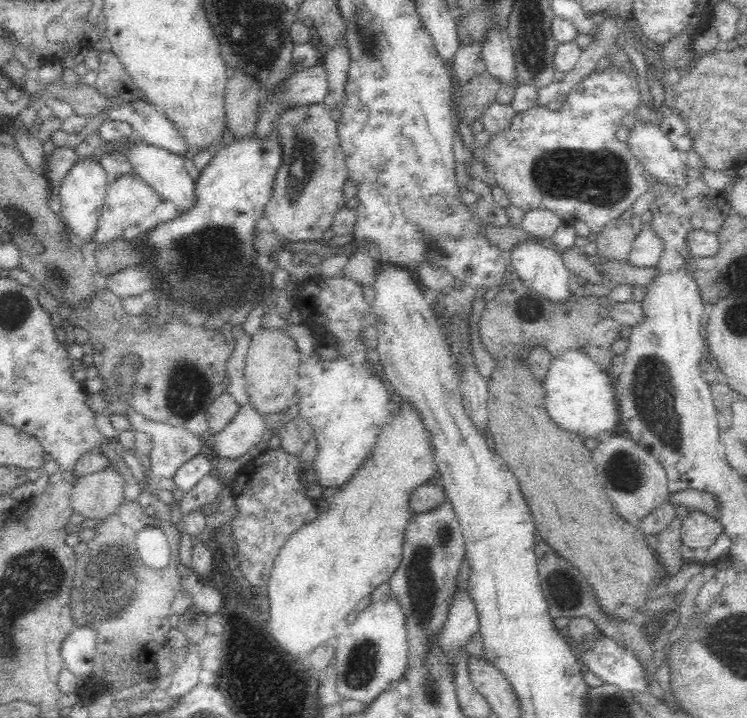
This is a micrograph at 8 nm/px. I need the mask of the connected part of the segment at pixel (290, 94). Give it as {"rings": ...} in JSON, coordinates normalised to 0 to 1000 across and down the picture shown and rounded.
{"rings":[[[430,89],[391,99],[375,114],[355,123],[353,136],[343,150],[340,178],[345,184],[361,184],[380,155],[430,145],[434,131],[436,107]]]}

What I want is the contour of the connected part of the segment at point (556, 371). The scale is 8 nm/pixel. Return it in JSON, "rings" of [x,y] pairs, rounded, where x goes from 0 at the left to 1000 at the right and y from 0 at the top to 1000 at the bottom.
{"rings":[[[762,486],[739,497],[726,531],[728,565],[746,592],[782,609],[811,607],[822,599],[830,575],[821,524],[806,517],[782,487]]]}

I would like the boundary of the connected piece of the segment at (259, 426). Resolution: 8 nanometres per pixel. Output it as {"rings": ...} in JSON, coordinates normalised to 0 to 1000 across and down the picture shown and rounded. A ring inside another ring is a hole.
{"rings":[[[328,564],[309,591],[286,607],[285,621],[293,635],[303,641],[327,635],[340,630],[356,596],[348,575],[337,565]]]}

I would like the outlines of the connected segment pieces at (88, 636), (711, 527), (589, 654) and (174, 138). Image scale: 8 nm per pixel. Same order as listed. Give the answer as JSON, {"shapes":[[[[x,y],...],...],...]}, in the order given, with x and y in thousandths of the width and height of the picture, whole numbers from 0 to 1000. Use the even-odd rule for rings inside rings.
{"shapes":[[[[99,873],[80,894],[78,909],[90,930],[103,946],[103,954],[112,954],[123,936],[127,915],[127,883],[120,875]]],[[[921,708],[921,713],[912,723],[913,752],[921,763],[948,763],[956,758],[959,747],[971,738],[964,721],[937,708]]],[[[806,887],[798,893],[788,907],[782,900],[771,900],[771,907],[783,926],[783,932],[793,935],[809,951],[843,967],[866,964],[870,950],[863,942],[863,932],[855,918],[847,911],[847,907],[841,907],[817,887]]],[[[182,136],[178,143],[155,149],[155,153],[142,164],[170,167],[175,181],[186,184],[198,202],[222,208],[241,221],[252,220],[256,203],[244,185],[220,159],[189,136]]]]}

